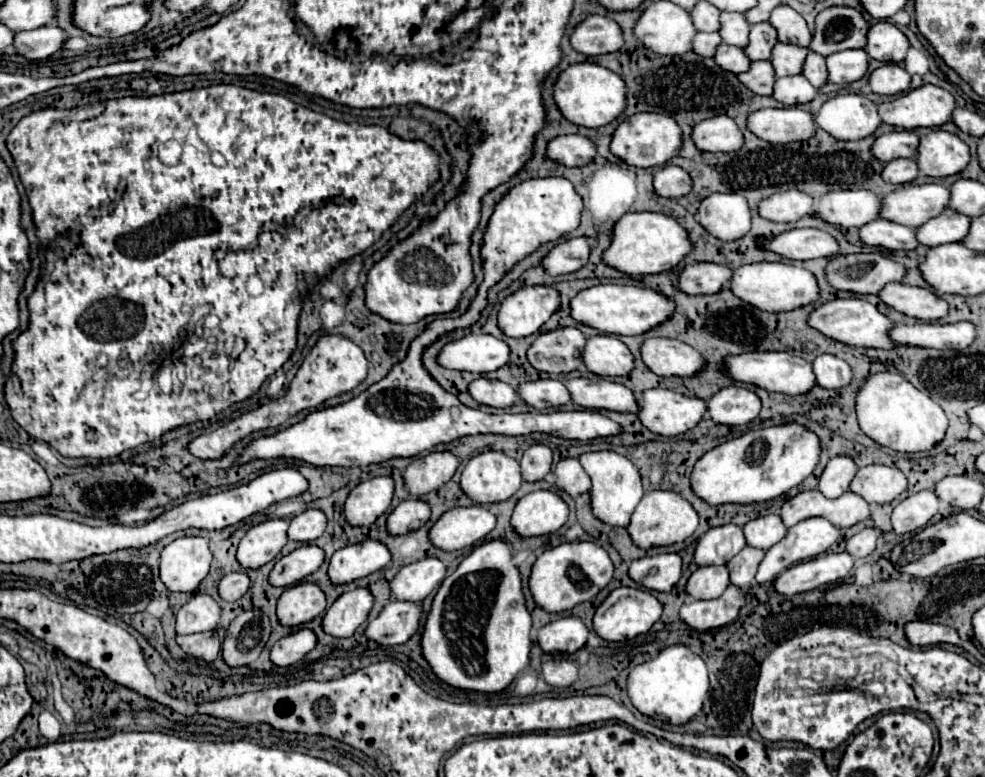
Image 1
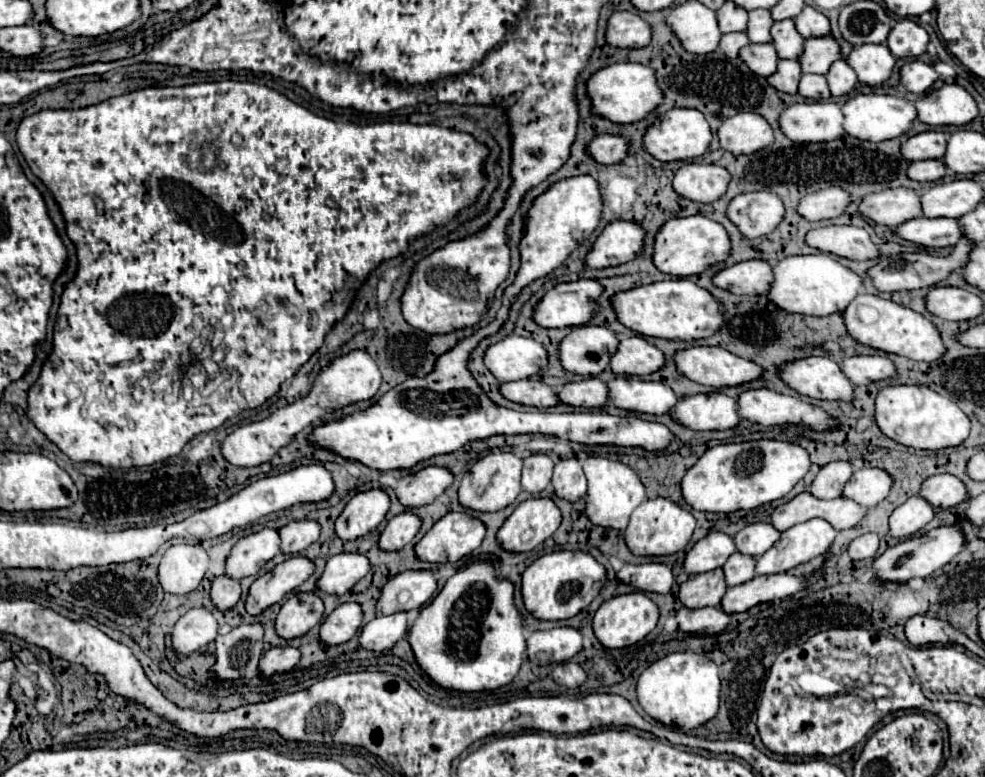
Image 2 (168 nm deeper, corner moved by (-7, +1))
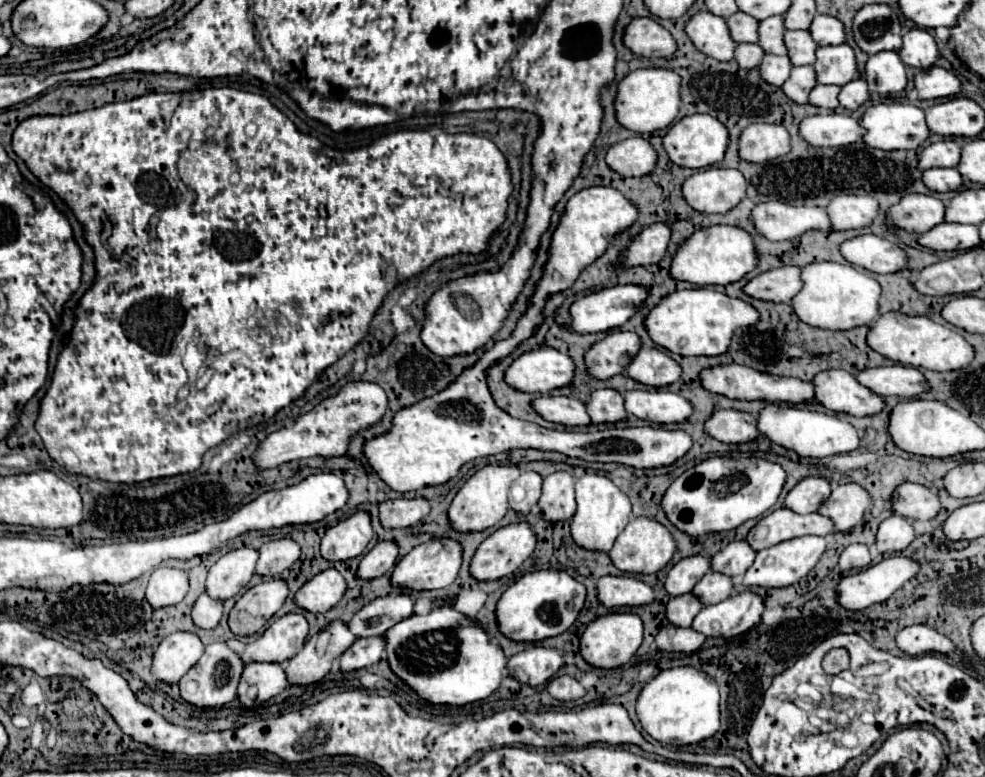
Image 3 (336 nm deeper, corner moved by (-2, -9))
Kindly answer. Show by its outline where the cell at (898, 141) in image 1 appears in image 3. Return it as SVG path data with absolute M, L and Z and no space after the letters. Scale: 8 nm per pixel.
M954 139L932 143L930 147L924 149L918 167L922 167L922 171L932 167L956 167L960 163L960 151L962 151L962 145L956 143Z

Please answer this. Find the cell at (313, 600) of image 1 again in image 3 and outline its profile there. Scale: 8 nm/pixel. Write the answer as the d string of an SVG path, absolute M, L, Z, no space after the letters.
M290 613L276 619L256 641L242 643L240 639L230 639L228 647L242 659L244 665L254 661L284 663L290 661L302 649L306 637L308 637L306 619L298 613Z

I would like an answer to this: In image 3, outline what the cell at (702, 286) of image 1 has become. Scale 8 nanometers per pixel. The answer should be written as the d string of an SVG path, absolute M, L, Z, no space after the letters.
M778 267L754 277L744 291L756 299L774 303L792 303L792 297L802 289L802 267Z

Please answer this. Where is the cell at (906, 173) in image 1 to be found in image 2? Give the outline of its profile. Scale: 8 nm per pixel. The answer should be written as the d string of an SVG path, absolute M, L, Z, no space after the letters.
M939 159L933 161L913 161L907 167L907 177L913 181L923 181L923 183L931 183L931 181L939 181L941 177L945 177L947 169Z

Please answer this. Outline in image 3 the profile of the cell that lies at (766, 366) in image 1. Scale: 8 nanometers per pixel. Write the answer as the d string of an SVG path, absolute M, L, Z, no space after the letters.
M828 369L814 377L816 385L816 401L832 411L844 411L854 417L876 415L884 409L886 399L844 371L844 369Z

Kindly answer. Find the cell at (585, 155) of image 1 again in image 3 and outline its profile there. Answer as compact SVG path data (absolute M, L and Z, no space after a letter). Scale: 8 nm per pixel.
M644 137L624 139L608 149L606 163L622 177L644 177L654 171L658 151Z

